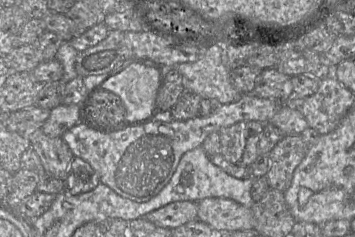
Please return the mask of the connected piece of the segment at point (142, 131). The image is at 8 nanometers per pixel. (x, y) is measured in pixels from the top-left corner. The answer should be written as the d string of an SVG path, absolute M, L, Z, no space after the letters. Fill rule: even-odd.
M253 93L243 94L236 101L222 104L209 116L197 116L185 121L152 121L148 124L115 132L98 131L82 121L66 131L62 139L74 156L88 162L99 175L100 182L118 195L136 202L147 202L156 196L170 181L181 157L188 151L201 147L212 132L237 122L252 120L267 123L285 101L261 98Z

